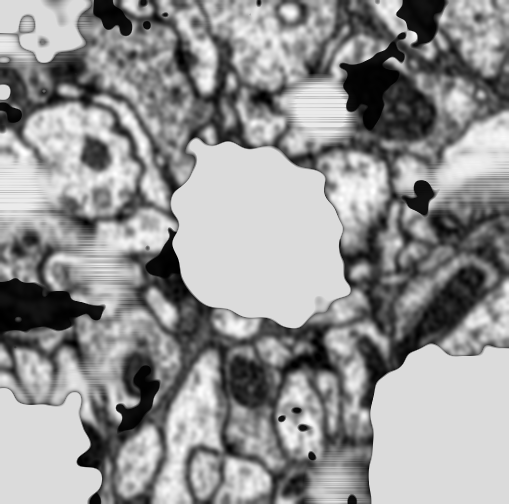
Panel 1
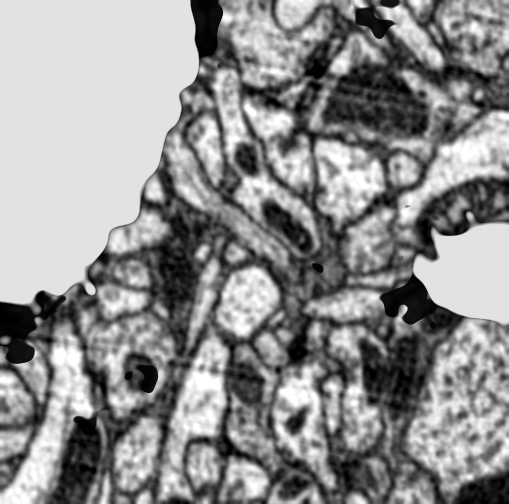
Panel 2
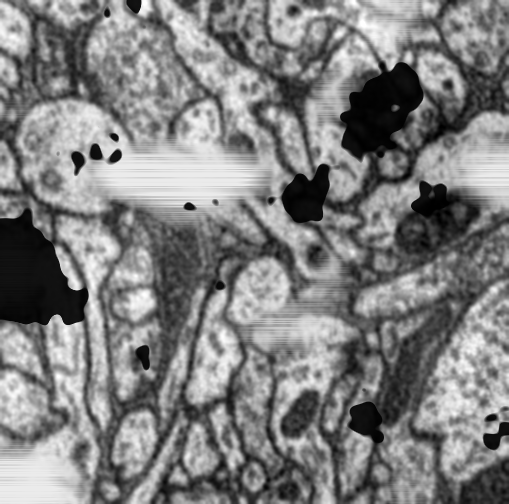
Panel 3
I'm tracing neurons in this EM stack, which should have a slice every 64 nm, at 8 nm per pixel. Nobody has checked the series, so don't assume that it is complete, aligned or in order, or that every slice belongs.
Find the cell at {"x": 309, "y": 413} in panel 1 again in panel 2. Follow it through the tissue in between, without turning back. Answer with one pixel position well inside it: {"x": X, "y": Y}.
{"x": 297, "y": 417}

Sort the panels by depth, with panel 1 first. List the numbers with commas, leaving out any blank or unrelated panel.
1, 2, 3

